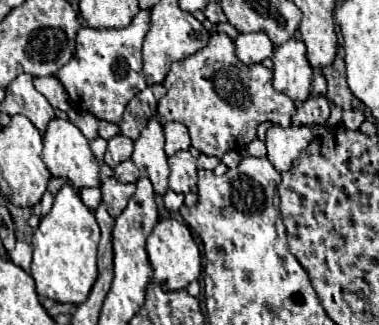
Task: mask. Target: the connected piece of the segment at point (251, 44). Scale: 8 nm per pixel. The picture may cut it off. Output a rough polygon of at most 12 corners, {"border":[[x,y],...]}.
{"border":[[263,31],[241,33],[235,53],[245,65],[261,63],[275,49]]}

